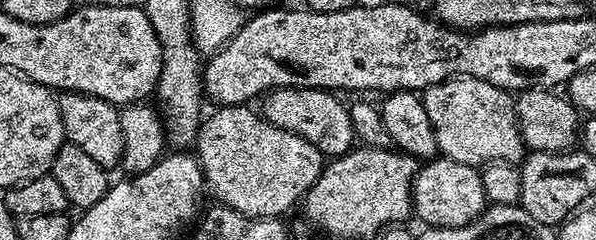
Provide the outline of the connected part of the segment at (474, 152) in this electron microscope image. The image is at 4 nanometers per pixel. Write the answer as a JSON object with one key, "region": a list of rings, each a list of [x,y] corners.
{"region":[[[461,77],[431,86],[423,92],[422,99],[437,135],[439,151],[444,157],[477,168],[486,165],[489,161],[517,164],[526,155],[527,149],[523,145],[519,122],[516,120],[514,97],[508,91],[499,89],[488,81],[477,80],[475,77]]]}

